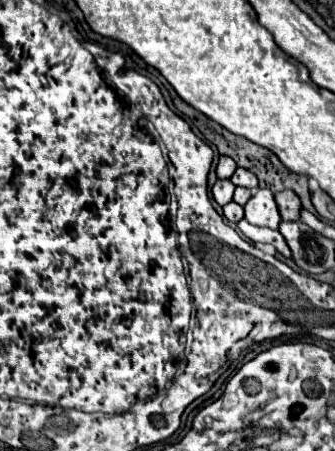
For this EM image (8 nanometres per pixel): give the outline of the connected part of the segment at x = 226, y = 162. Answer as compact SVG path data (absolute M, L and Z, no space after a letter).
M225 155L219 157L219 163L217 163L217 177L219 179L229 179L235 169L237 169L237 165L231 157L225 157Z

